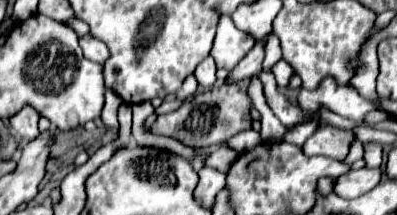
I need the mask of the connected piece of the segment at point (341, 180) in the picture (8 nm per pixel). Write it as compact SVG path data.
M363 167L363 169L353 169L347 175L337 177L335 183L335 193L341 195L343 199L357 199L371 189L375 189L381 183L381 169L375 167Z

